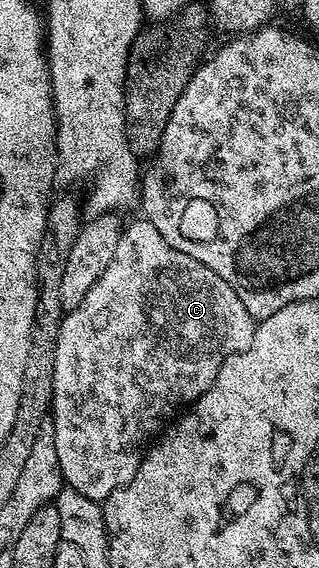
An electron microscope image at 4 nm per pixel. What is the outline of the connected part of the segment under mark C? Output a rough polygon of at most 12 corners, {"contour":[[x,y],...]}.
{"contour":[[150,221],[62,319],[49,416],[99,503],[252,343]]}

